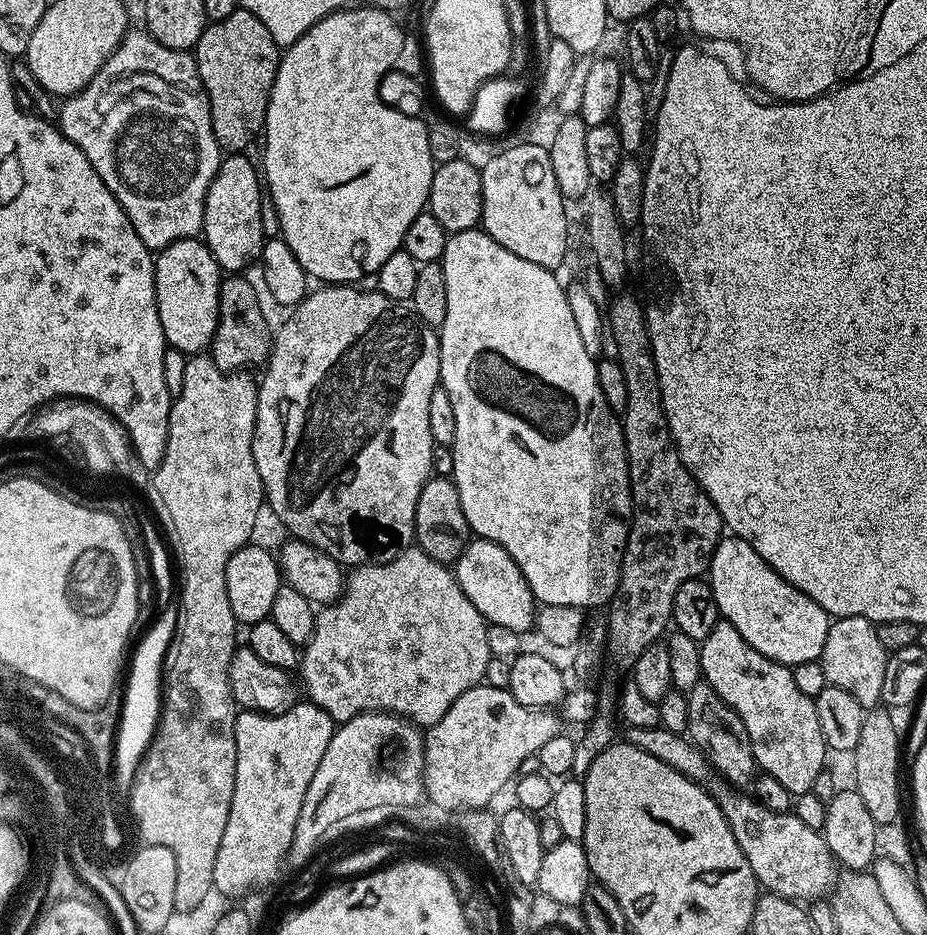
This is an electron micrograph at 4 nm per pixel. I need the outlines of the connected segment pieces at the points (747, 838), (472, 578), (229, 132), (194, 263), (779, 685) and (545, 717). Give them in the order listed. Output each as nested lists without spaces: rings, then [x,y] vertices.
[[[662,727],[628,728],[626,734],[627,743],[646,750],[646,754],[654,754],[654,758],[658,758],[658,762],[666,762],[666,766],[674,766],[678,774],[702,785],[715,798],[730,830],[734,830],[738,846],[742,846],[743,856],[754,870],[757,883],[765,891],[797,902],[816,902],[831,895],[836,885],[838,865],[820,832],[810,830],[810,826],[806,826],[806,822],[794,814],[766,810],[766,806],[762,806],[751,795],[721,779],[687,735]]]
[[[469,539],[468,545],[455,562],[454,575],[466,598],[474,602],[478,614],[482,614],[489,625],[506,626],[518,633],[534,628],[537,605],[533,601],[532,591],[522,570],[518,570],[514,558],[510,558],[502,546],[489,540]]]
[[[239,6],[226,18],[214,20],[198,38],[194,49],[198,74],[212,111],[214,138],[225,153],[240,154],[264,130],[264,119],[280,65],[282,49],[270,38],[270,30]]]
[[[193,238],[179,240],[170,246],[159,249],[155,253],[156,265],[156,305],[158,306],[158,322],[162,322],[162,334],[169,349],[176,349],[185,354],[200,354],[211,345],[218,326],[218,306],[220,305],[220,281],[222,269],[210,254],[208,245],[203,239]]]
[[[721,618],[700,644],[700,674],[702,680],[712,686],[718,697],[724,699],[742,720],[753,748],[757,769],[770,774],[770,778],[778,778],[778,782],[782,782],[782,786],[786,786],[793,797],[812,791],[814,778],[824,770],[824,758],[829,755],[830,749],[822,738],[822,726],[818,726],[815,699],[798,690],[791,667],[758,654],[758,650],[754,650],[754,646],[750,646],[750,642],[746,642],[738,630],[734,630],[730,621]]]
[[[487,682],[466,690],[442,714],[437,724],[427,729],[424,738],[424,790],[433,805],[442,803],[449,809],[487,809],[492,799],[513,783],[514,777],[525,767],[528,759],[535,757],[550,742],[561,735],[562,720],[555,711],[547,708],[527,708],[515,700],[507,688],[495,688]]]

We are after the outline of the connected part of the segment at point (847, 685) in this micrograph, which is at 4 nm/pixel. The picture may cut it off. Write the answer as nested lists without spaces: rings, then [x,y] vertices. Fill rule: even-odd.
[[[842,616],[828,625],[826,646],[822,646],[819,662],[826,670],[831,687],[846,690],[863,708],[872,710],[881,703],[882,677],[886,675],[886,662],[890,653],[878,642],[876,624],[861,616]]]

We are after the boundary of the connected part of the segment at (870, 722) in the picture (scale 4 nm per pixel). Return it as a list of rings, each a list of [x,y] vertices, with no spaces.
[[[872,710],[862,722],[862,735],[854,752],[854,766],[851,777],[856,780],[854,791],[862,794],[866,810],[876,825],[892,822],[901,818],[900,811],[900,760],[902,761],[902,738],[896,733],[896,724],[892,721],[893,713],[888,710]]]

